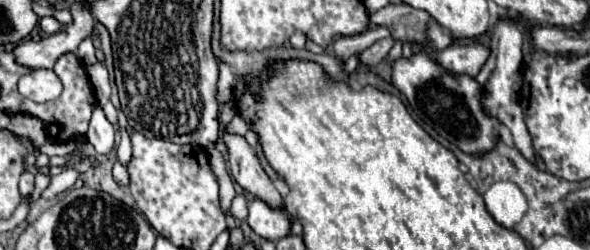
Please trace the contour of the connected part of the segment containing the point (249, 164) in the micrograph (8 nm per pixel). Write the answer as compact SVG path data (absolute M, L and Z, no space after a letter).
M223 131L221 141L227 147L229 167L231 167L231 173L235 177L235 181L245 191L251 191L255 197L263 199L271 207L281 207L283 199L279 195L279 191L275 189L275 185L271 183L271 179L263 171L255 149L245 141L245 137Z

